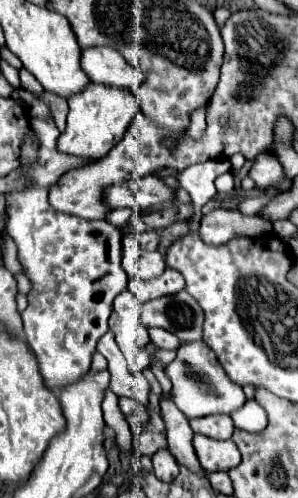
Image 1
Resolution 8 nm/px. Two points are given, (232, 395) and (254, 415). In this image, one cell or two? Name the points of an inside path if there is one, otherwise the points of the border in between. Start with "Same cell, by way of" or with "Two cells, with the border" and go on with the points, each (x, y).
Two cells, with the border (230, 415), (234, 410), (239, 410), (244, 405), (244, 402), (246, 402), (247, 400)

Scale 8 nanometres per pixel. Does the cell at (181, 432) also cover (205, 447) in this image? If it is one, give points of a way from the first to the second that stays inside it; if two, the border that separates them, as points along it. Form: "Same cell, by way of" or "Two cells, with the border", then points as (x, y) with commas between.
Two cells, with the border (195, 433), (192, 440), (192, 444), (196, 456), (198, 457), (198, 460), (200, 461), (202, 468), (205, 470), (205, 475)

